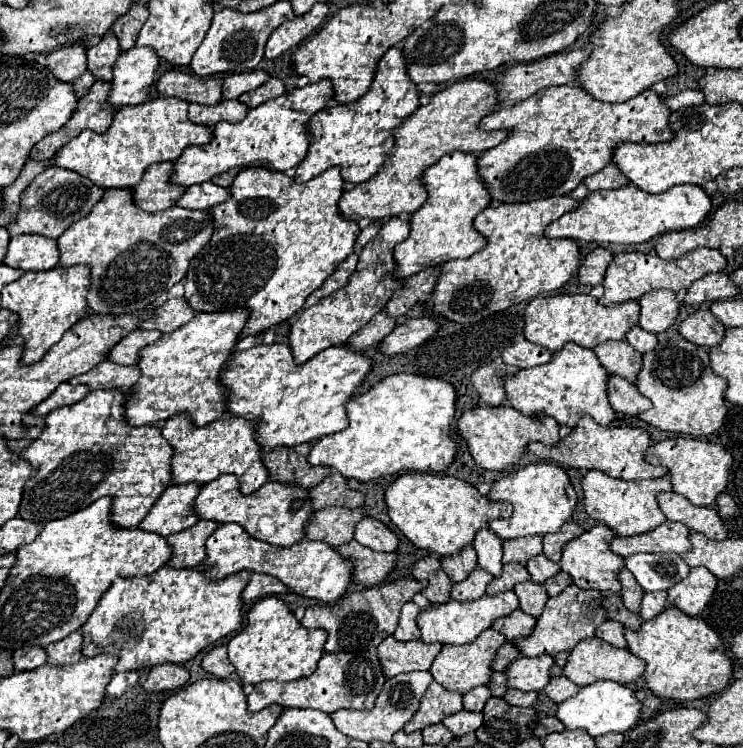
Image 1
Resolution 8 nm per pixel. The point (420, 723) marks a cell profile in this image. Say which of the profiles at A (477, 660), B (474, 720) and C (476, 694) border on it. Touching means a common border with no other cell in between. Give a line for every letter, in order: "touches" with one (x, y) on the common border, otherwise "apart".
A: touches (447, 689)
B: touches (451, 714)
C: touches (462, 701)

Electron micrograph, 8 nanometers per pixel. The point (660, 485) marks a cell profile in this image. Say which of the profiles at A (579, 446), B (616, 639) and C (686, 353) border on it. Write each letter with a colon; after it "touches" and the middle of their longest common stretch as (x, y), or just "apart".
A: touches (623, 479)
B: apart
C: apart

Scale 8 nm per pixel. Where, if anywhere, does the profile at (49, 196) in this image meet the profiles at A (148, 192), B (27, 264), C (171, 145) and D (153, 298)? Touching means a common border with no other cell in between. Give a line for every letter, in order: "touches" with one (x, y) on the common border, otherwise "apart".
A: apart
B: touches (34, 234)
C: touches (80, 175)
D: touches (82, 217)

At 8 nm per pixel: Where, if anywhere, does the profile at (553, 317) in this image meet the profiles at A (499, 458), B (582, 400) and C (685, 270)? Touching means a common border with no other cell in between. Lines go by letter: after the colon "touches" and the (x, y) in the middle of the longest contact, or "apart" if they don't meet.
A: apart
B: touches (575, 343)
C: touches (615, 303)

